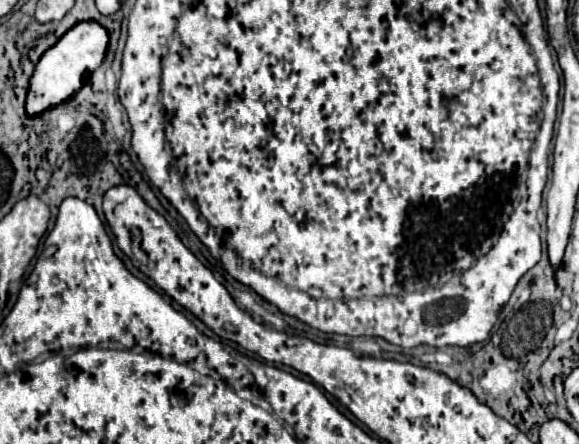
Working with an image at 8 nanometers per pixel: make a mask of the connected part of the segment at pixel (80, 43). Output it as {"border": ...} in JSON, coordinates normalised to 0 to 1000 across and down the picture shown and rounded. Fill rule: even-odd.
{"border":[[[152,45],[124,59],[86,113],[76,117],[76,126],[62,149],[45,221],[48,261],[62,261],[128,216],[152,185],[155,167],[176,144],[183,108],[187,108],[187,68],[176,54]]]}

